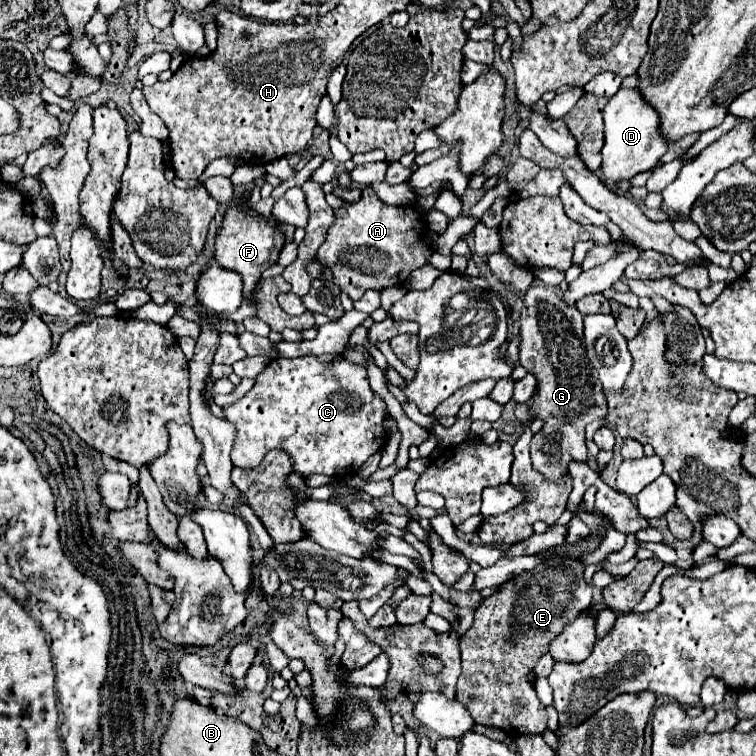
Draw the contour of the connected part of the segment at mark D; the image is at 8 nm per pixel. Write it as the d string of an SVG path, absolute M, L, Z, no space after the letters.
M619 89L613 99L607 103L605 111L605 145L603 145L603 175L613 181L629 181L641 171L649 171L657 165L657 161L665 155L669 143L661 139L659 131L659 115L649 107L641 93L635 89Z

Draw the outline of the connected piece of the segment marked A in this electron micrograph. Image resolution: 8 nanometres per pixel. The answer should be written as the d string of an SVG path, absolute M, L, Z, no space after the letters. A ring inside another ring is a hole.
M365 187L361 193L361 199L357 203L349 203L345 201L343 207L335 209L335 221L327 231L327 239L323 241L323 245L317 251L317 259L331 267L333 271L333 279L335 283L341 287L343 293L347 293L351 299L361 299L361 295L367 289L385 289L385 287L393 287L393 285L403 285L409 277L411 271L423 267L429 259L429 255L433 253L433 247L423 243L421 237L423 233L427 233L427 225L423 215L415 209L415 207L391 207L385 205L371 187Z

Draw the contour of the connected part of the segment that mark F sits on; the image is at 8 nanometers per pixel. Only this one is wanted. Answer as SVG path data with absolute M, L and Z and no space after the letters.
M229 207L223 219L223 225L217 233L215 239L215 259L223 269L235 271L241 275L243 279L243 299L251 299L253 291L261 279L261 273L265 269L269 269L271 265L277 263L279 251L285 243L283 235L279 231L271 231L273 225L269 219L261 217L261 215L243 215L243 211L239 211L237 207Z

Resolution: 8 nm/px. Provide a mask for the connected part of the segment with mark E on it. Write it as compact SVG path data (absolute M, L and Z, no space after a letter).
M551 559L545 565L535 567L535 571L527 571L517 575L513 581L501 585L497 595L487 597L479 609L475 611L475 621L467 633L461 637L461 661L463 671L457 681L457 701L465 705L475 723L503 729L505 733L543 733L547 727L547 711L545 705L537 699L535 689L531 687L531 669L537 659L549 651L551 639L563 629L567 619L575 619L577 611L585 611L591 605L593 589L583 581L583 565L577 559Z

